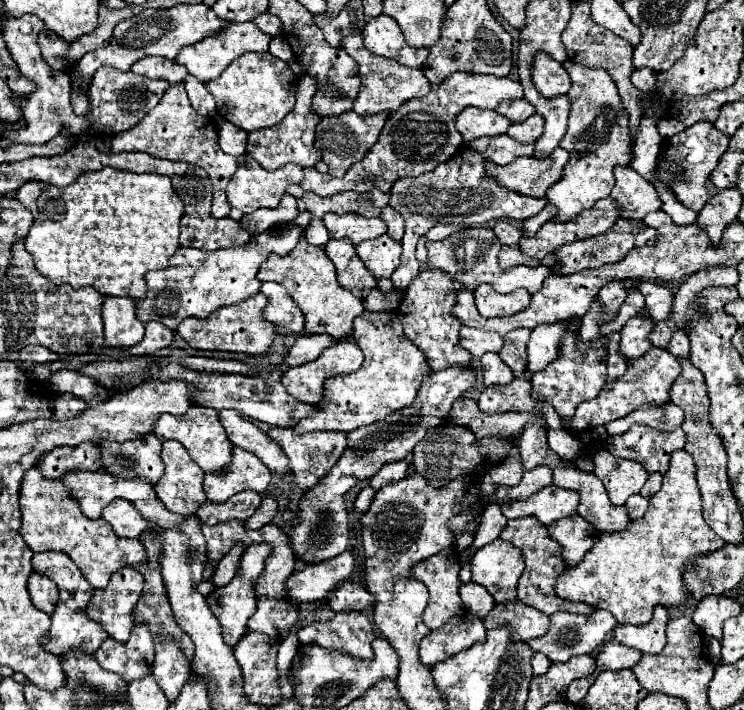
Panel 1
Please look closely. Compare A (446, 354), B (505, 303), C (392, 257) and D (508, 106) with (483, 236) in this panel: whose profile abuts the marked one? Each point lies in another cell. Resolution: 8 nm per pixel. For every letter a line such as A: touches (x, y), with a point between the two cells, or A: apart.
A: touches (445, 271)
B: touches (501, 292)
C: apart
D: apart

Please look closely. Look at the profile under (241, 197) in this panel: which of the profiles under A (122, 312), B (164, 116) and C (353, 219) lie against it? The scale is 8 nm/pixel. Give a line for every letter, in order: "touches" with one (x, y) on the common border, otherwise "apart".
A: apart
B: touches (229, 182)
C: apart

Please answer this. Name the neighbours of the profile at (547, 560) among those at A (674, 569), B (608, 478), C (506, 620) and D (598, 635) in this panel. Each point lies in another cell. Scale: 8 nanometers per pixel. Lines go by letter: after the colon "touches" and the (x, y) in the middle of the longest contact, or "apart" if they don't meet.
A: touches (568, 599)
B: apart
C: touches (533, 606)
D: touches (573, 612)

